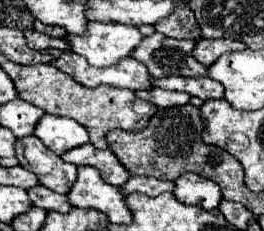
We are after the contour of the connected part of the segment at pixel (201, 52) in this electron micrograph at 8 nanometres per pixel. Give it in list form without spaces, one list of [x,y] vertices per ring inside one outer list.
[[[223,38],[223,40],[199,40],[193,48],[193,56],[197,62],[201,62],[203,66],[211,66],[221,54],[225,52],[233,52],[233,50],[245,50],[245,44],[239,40],[231,40],[231,38]]]

